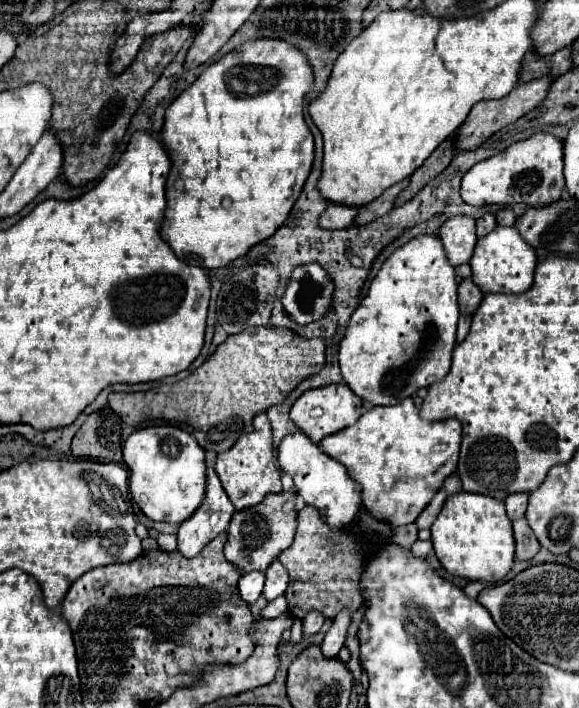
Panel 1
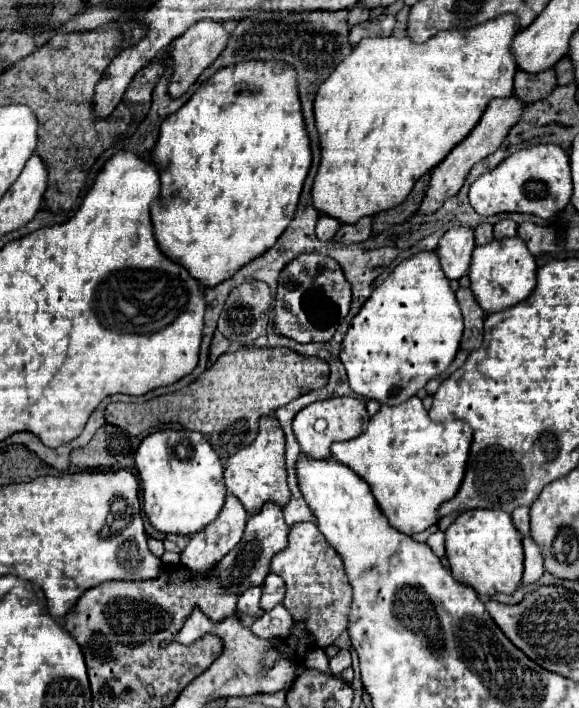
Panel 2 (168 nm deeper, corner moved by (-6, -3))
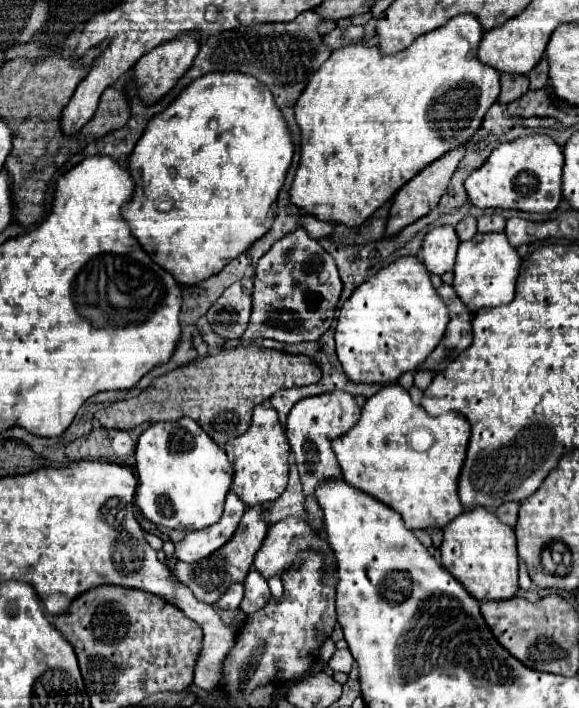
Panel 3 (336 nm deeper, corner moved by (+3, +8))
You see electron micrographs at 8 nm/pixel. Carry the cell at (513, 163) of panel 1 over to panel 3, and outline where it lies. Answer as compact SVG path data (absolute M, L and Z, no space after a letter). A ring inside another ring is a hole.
M527 135L499 145L489 159L465 179L469 201L479 209L503 207L527 213L549 213L561 201L561 147L549 135Z

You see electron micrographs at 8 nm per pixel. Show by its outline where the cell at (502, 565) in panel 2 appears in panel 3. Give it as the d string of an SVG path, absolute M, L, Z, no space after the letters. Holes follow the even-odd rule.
M481 505L463 511L443 529L441 565L479 601L485 599L509 599L517 591L517 545L515 531L503 525L489 509Z

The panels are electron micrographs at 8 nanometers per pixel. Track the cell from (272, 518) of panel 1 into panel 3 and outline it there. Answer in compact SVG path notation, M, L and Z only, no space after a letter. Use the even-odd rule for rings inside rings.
M255 505L249 507L247 513L243 515L243 521L239 523L239 529L235 531L235 537L231 537L231 541L227 541L227 545L223 545L223 549L217 549L215 553L211 553L211 557L205 557L203 561L197 563L175 563L175 575L179 577L179 581L183 581L193 595L203 601L203 603L217 603L217 599L225 593L223 589L231 583L243 583L247 573L251 571L253 565L253 557L259 551L259 547L263 545L269 525L263 521L263 505Z

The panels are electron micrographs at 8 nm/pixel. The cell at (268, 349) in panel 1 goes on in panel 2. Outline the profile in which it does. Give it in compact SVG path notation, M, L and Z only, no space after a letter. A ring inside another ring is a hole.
M242 346L236 352L222 354L216 364L200 374L200 378L178 392L152 398L144 404L108 404L106 422L132 436L142 434L150 426L176 422L186 430L202 432L220 458L230 458L254 442L262 414L274 414L280 406L310 390L326 386L326 382L328 364L320 358L304 358L288 348Z

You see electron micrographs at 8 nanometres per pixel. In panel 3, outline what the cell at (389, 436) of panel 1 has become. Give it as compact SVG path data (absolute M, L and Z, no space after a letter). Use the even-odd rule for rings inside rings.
M393 383L383 385L373 397L367 399L357 425L353 425L353 429L349 429L345 435L333 439L333 451L341 465L343 479L349 485L379 499L387 507L395 509L403 517L407 529L445 527L453 517L463 513L457 497L457 477L465 459L469 431L471 425L463 415L449 411L439 417L431 417L425 413L423 407L411 401L405 387Z

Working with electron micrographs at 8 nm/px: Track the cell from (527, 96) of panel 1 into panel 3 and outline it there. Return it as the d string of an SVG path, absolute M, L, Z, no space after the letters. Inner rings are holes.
M467 143L461 145L461 147L455 147L455 149L451 149L451 151L447 151L443 157L439 157L437 161L433 161L431 165L427 165L425 169L421 169L409 183L405 183L405 185L397 191L395 201L393 201L393 207L391 207L391 211L389 211L385 235L395 235L395 233L399 233L403 227L407 227L409 223L413 223L413 221L417 221L419 217L427 215L427 213L439 203L441 195L447 191L447 185L449 185L449 181L451 181L455 169L459 167L459 161L463 159L465 147L467 147Z

